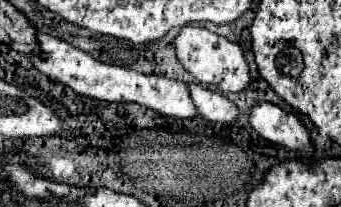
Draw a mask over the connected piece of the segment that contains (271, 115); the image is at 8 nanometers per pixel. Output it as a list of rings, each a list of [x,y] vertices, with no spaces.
[[[267,101],[253,105],[249,109],[249,125],[271,143],[283,145],[285,149],[301,155],[311,155],[307,129],[293,113],[283,111],[279,105]]]

